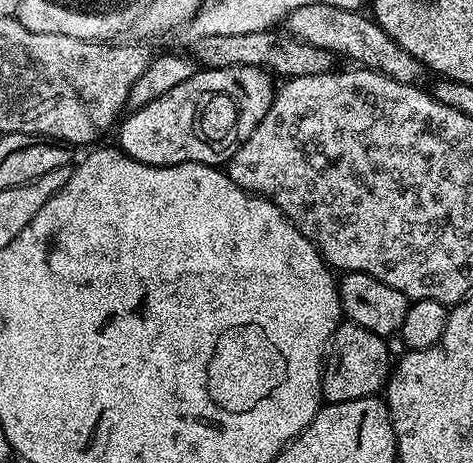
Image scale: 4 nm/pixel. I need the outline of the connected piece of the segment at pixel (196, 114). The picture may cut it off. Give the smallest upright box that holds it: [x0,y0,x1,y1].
[119,66,274,167]

